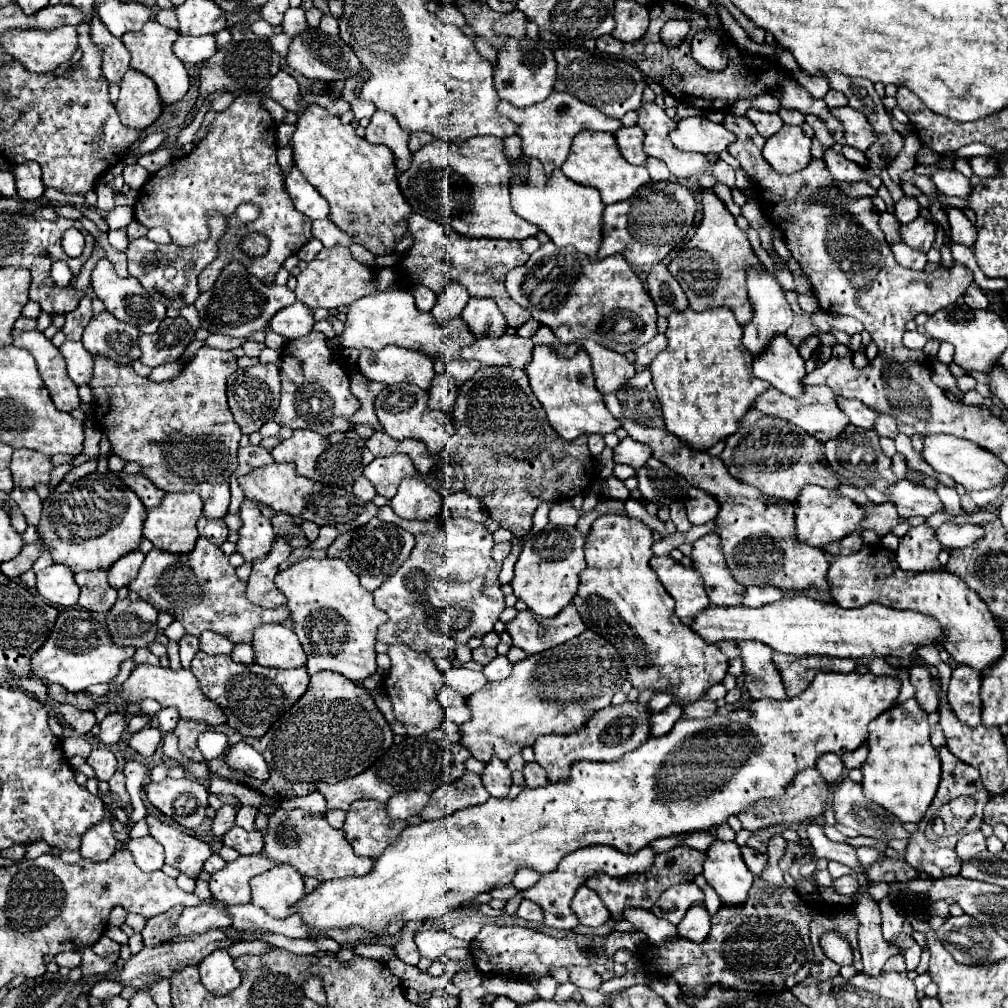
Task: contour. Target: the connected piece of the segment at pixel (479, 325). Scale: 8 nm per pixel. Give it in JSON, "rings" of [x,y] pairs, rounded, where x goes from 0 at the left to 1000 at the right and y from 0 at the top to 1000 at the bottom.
{"rings":[[[466,296],[458,310],[458,315],[470,331],[498,333],[502,327],[498,310],[492,306],[492,300],[484,296]]]}

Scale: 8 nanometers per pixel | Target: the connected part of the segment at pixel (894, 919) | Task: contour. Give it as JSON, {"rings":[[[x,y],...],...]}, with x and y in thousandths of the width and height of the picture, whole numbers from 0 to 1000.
{"rings":[[[883,891],[873,893],[871,899],[875,903],[875,929],[881,937],[885,937],[891,929],[903,929],[907,925],[901,911],[889,903]]]}

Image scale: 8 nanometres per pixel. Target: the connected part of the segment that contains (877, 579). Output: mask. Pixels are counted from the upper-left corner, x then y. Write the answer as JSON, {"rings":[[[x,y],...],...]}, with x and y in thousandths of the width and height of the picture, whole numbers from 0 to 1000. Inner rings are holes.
{"rings":[[[873,542],[871,550],[873,552],[867,552],[867,556],[859,554],[857,558],[849,560],[849,563],[829,562],[829,552],[825,552],[821,577],[823,589],[827,591],[829,599],[833,599],[835,603],[853,603],[861,597],[873,597],[883,603],[907,605],[925,611],[937,623],[933,641],[944,651],[948,659],[956,659],[968,665],[980,665],[984,663],[984,659],[988,659],[988,655],[992,655],[992,651],[996,651],[996,631],[992,631],[988,613],[984,611],[984,607],[980,607],[980,601],[972,595],[972,591],[968,591],[968,587],[962,585],[956,575],[952,575],[952,571],[938,565],[895,567],[883,546]]]}

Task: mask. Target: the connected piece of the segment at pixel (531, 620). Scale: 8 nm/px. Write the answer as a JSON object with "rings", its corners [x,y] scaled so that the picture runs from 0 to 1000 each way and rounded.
{"rings":[[[563,599],[563,603],[550,613],[536,613],[528,605],[514,607],[514,611],[502,619],[502,625],[508,631],[508,641],[528,651],[575,631],[581,621],[569,599]]]}

